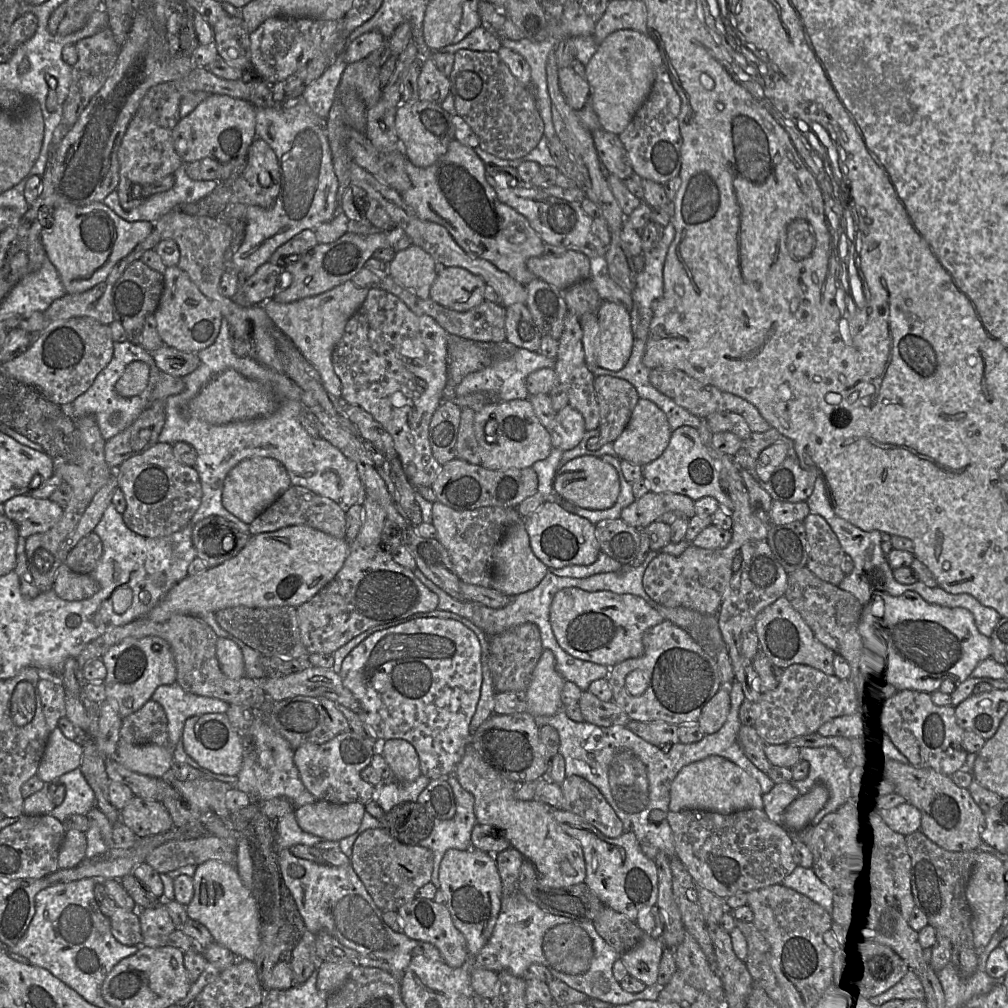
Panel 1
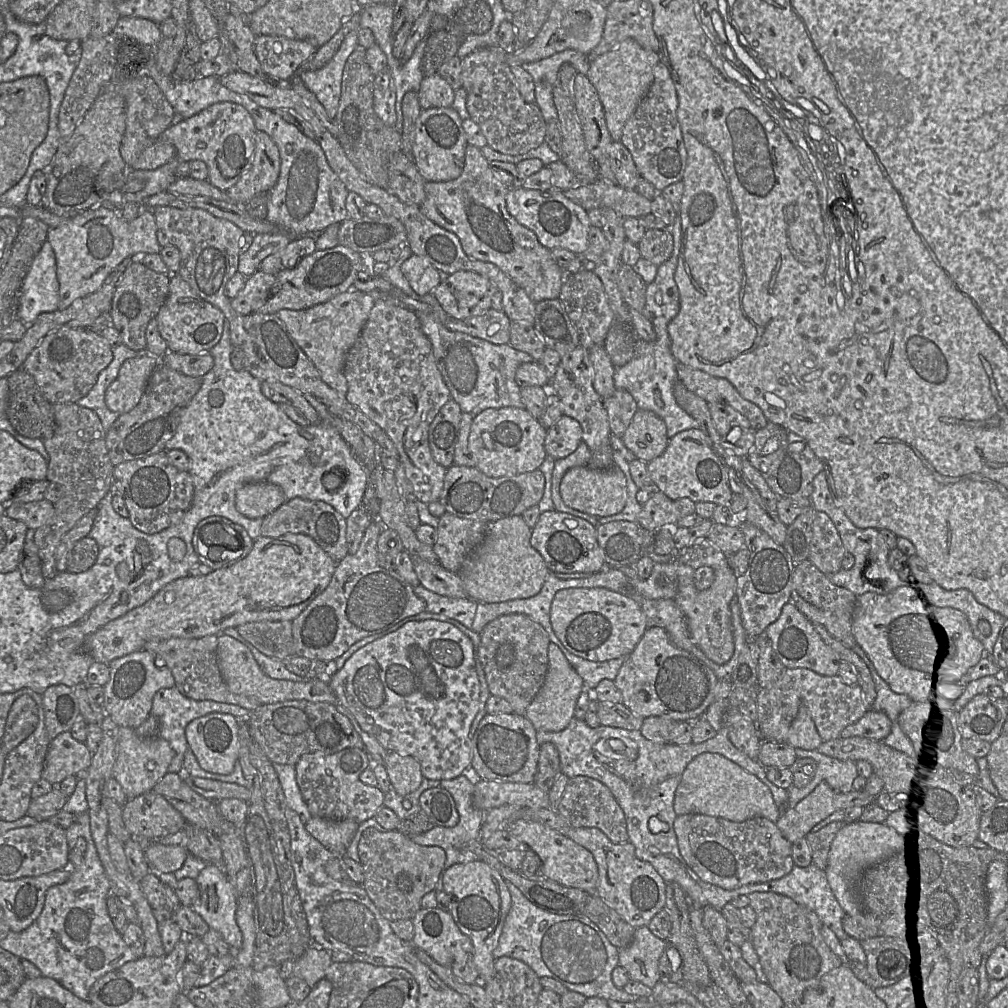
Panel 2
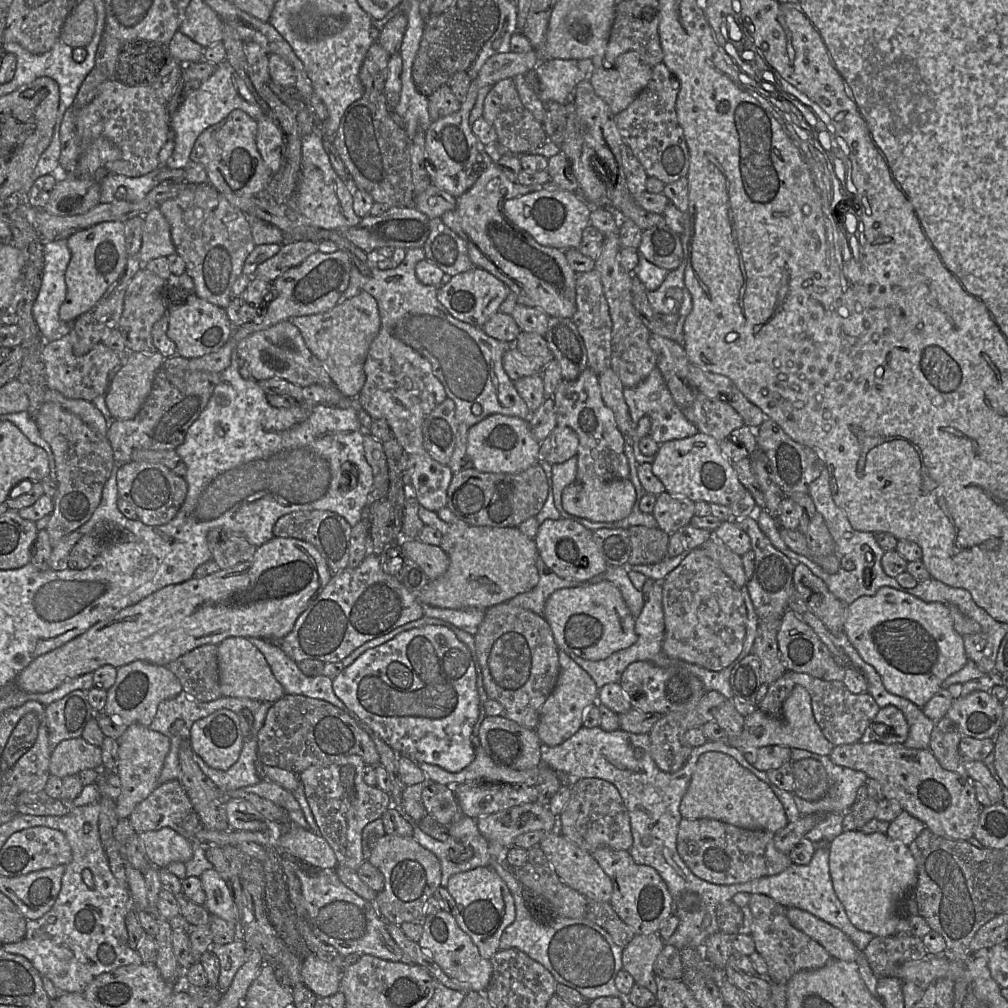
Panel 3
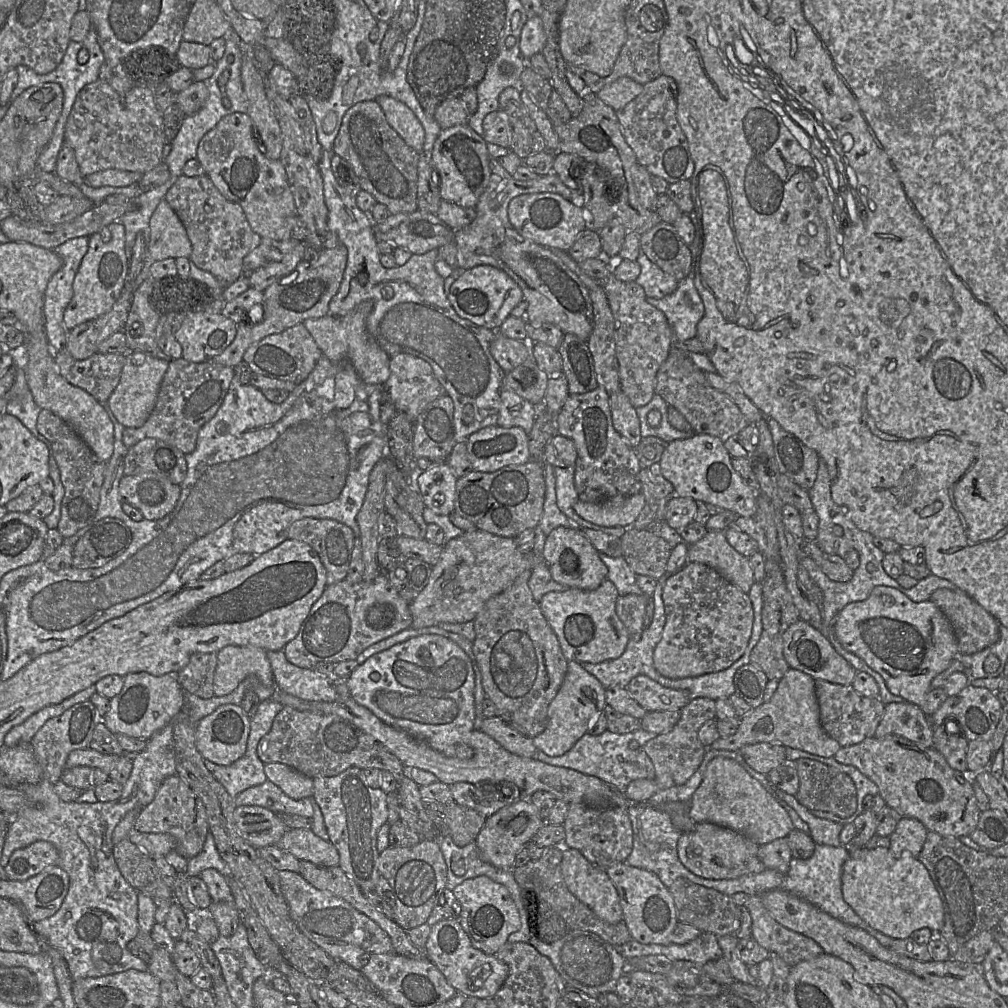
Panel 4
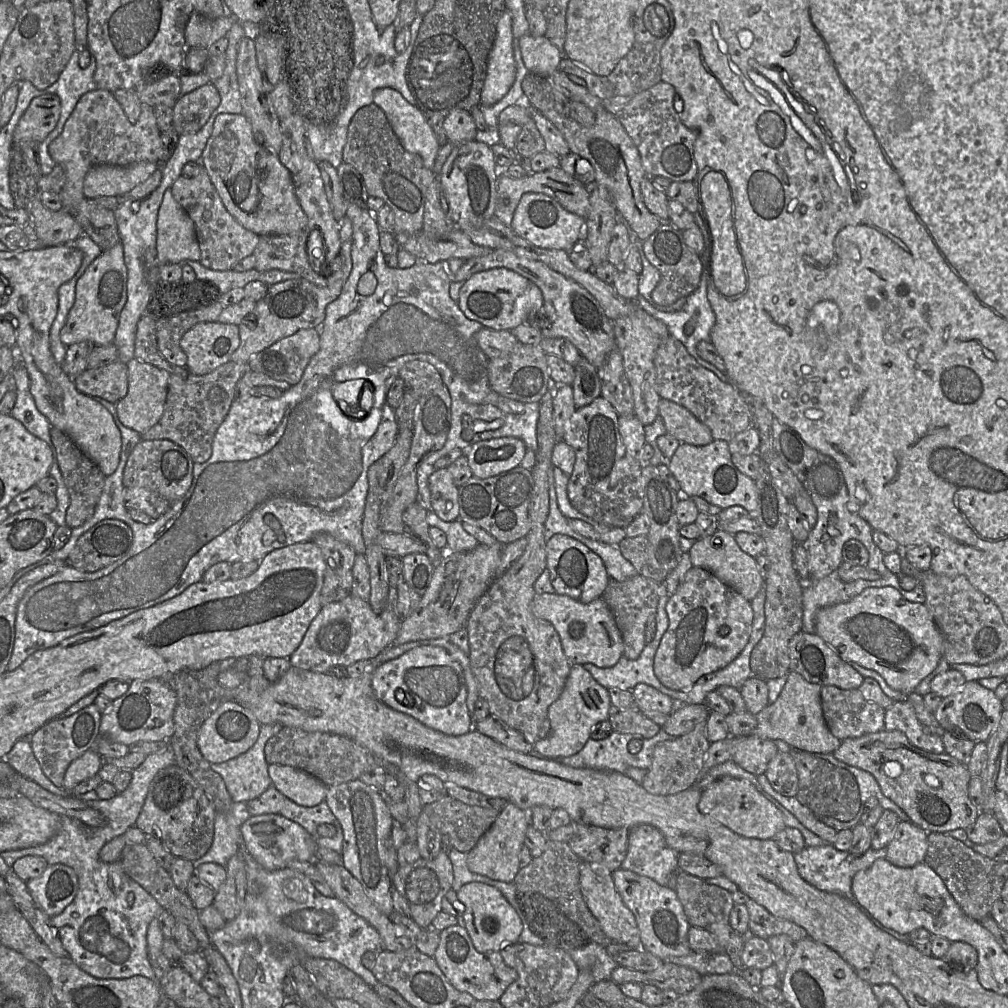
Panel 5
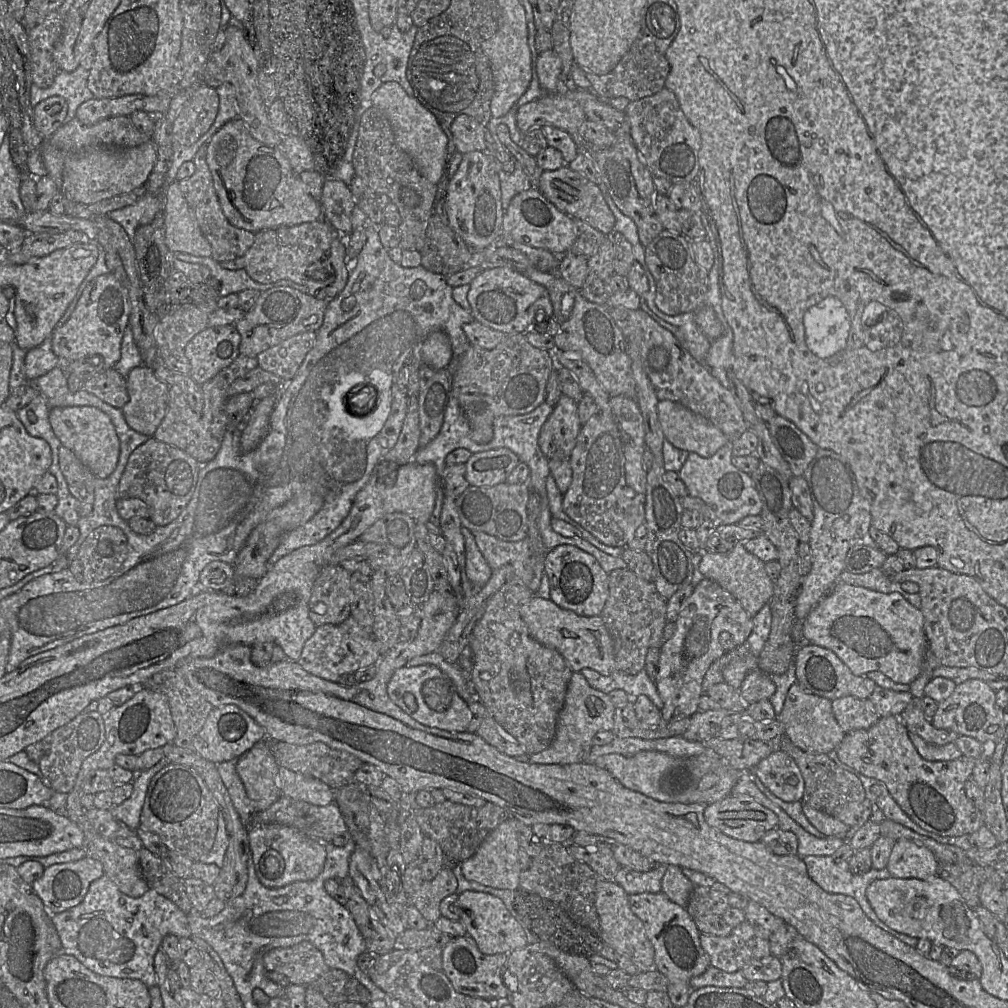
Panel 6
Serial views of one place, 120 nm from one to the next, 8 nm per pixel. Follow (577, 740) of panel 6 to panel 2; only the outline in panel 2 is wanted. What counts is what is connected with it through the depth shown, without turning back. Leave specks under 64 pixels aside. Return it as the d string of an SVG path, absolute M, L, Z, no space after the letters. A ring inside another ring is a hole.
M549 644L548 659L549 668L544 684L527 707L524 716L532 722L537 731L559 732L574 718L577 699L584 690L584 685L582 678L567 661L558 645Z

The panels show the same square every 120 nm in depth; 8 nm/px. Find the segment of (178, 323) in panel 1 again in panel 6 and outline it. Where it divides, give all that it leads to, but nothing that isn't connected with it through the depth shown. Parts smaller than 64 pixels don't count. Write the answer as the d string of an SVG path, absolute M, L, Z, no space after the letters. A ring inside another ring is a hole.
M235 325L207 327L186 345L191 378L202 385L239 356L241 335Z

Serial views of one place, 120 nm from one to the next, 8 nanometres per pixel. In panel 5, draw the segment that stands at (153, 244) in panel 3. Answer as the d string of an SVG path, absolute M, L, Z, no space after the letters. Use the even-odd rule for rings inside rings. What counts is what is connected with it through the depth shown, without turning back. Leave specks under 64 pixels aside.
M171 187L165 190L156 227L156 251L160 263L200 260L194 222L174 199Z

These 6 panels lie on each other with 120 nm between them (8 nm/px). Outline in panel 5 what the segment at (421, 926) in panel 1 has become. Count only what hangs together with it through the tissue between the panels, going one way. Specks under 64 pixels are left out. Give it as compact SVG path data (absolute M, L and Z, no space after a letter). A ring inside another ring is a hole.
M461 923L440 931L439 938L439 945L433 958L447 980L457 990L467 992L476 1000L497 1001L507 986L516 980L516 970L505 964L499 951L481 953L474 948L468 932Z

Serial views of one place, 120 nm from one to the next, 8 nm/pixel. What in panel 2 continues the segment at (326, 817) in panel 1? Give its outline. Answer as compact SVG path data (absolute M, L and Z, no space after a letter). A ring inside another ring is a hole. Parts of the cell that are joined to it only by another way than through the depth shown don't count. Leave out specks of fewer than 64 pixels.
M311 817L304 824L311 836L336 855L345 855L359 825L351 819L335 821L319 817Z

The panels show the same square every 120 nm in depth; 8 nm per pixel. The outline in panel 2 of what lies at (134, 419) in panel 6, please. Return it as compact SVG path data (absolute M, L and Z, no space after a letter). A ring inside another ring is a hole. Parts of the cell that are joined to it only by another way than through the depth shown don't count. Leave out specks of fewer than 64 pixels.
M148 353L126 359L118 376L106 390L107 407L120 415L132 410L139 403L159 362L160 359Z

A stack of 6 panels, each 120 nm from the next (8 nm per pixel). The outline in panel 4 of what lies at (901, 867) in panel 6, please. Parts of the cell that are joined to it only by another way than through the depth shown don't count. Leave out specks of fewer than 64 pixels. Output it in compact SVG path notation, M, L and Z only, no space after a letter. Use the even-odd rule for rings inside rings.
M903 816L889 836L889 849L896 857L902 855L918 857L925 843L927 832L928 830L920 821Z

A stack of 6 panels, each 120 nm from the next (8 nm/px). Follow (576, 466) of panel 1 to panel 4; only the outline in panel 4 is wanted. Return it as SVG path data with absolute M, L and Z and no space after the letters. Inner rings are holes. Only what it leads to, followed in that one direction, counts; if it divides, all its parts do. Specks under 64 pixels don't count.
M640 492L632 496L618 495L599 502L578 500L575 512L584 520L604 527L622 526L632 528L641 510L646 505Z

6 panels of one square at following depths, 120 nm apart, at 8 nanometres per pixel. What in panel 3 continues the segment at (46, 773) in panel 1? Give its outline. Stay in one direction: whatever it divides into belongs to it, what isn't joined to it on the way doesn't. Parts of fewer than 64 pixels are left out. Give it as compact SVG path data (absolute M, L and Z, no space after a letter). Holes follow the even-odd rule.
M79 737L63 740L52 749L49 774L63 779L83 770L100 770L102 767L101 749Z

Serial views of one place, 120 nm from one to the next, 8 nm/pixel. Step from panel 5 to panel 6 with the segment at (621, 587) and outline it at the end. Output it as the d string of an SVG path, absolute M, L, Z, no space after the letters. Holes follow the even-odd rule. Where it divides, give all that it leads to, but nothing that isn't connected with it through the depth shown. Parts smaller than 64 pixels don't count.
M616 569L608 574L609 594L601 617L611 636L616 670L635 675L645 669L651 647L662 647L667 621L667 599L658 592L654 582L645 581L629 569Z

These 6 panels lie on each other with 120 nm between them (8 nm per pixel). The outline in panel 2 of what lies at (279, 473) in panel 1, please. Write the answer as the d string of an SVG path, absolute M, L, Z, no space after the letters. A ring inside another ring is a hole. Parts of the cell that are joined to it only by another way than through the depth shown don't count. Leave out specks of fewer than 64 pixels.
M268 482L247 483L236 492L235 507L250 519L264 518L286 501L283 490Z

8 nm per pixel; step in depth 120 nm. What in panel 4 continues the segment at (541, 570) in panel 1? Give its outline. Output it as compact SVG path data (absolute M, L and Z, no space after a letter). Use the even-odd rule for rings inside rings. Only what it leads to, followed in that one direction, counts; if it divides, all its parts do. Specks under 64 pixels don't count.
M475 530L464 532L463 535L445 542L438 561L431 567L432 572L428 584L409 604L412 615L411 627L415 629L439 626L441 623L474 621L490 598L503 592L519 574L530 568L530 556L518 550L515 538Z

